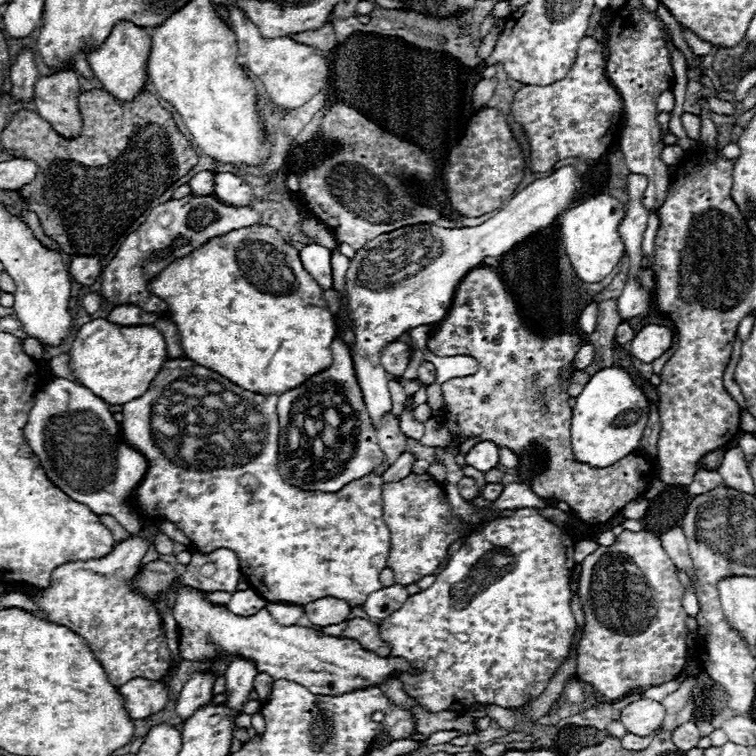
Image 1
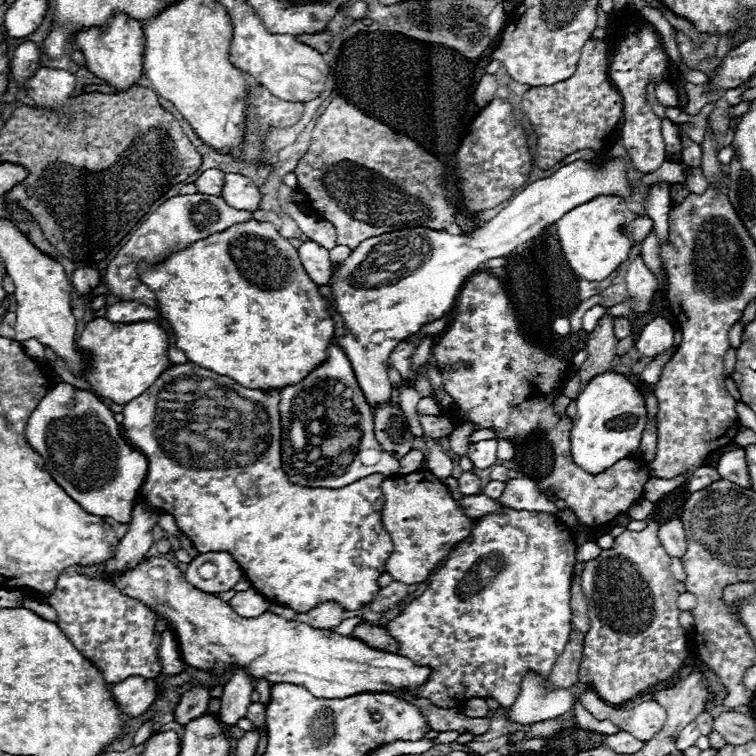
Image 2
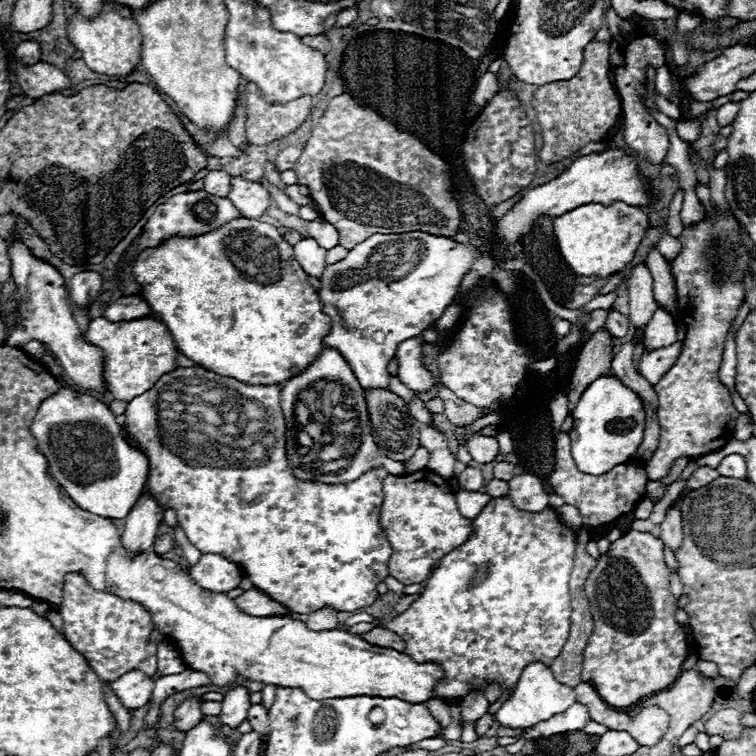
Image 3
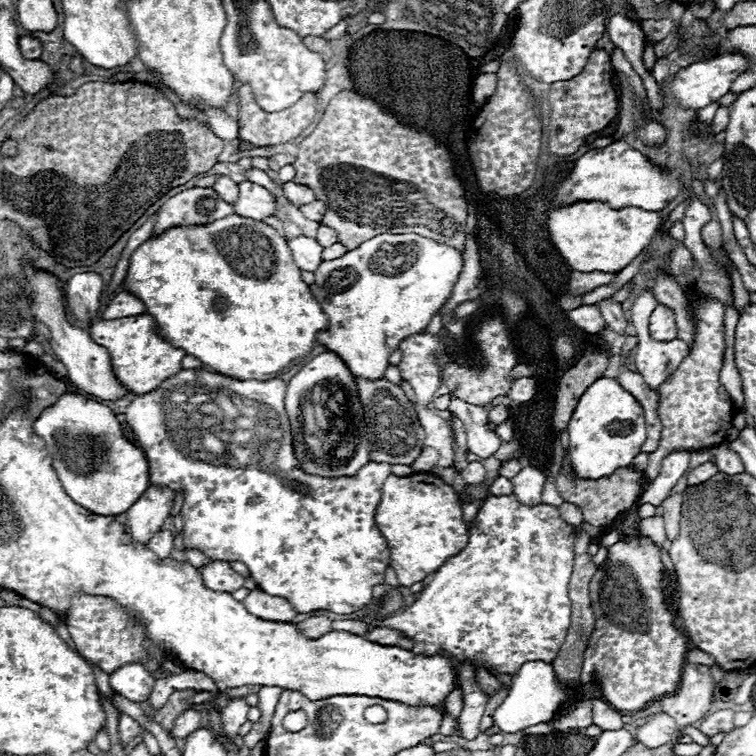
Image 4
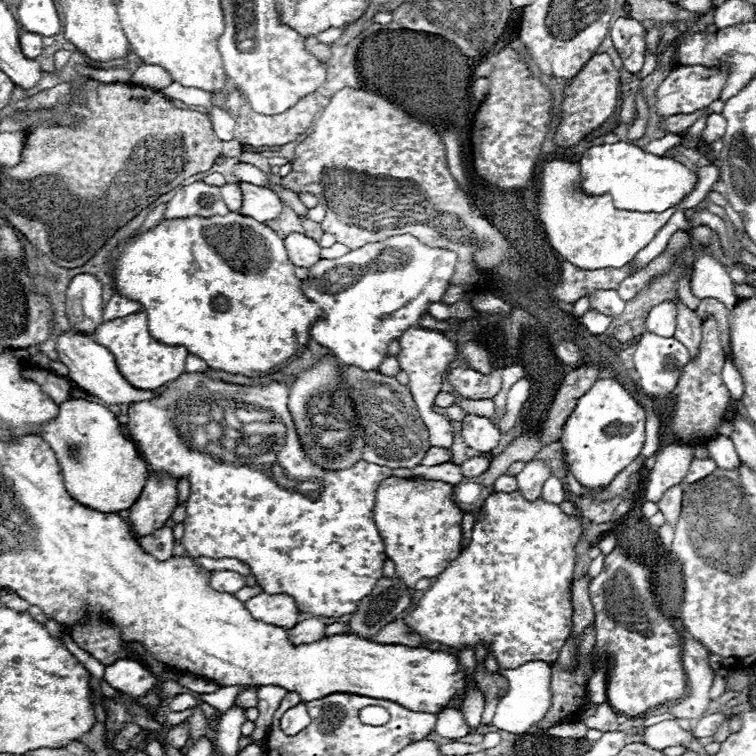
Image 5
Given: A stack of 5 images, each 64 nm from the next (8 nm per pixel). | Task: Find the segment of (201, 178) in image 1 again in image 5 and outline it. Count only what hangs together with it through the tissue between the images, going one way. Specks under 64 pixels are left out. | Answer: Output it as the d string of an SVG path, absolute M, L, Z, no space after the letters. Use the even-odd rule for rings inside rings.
M226 182L224 186L220 186L220 194L222 194L226 206L228 206L232 212L238 212L238 208L240 208L240 204L242 204L242 192L240 192L238 184Z

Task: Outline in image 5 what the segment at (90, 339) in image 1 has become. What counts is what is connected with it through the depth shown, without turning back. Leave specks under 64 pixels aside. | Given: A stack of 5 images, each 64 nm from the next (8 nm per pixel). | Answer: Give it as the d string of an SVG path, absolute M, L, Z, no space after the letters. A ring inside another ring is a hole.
M136 312L126 318L102 322L94 330L92 338L114 354L120 374L138 390L158 390L160 386L178 378L184 372L184 360L188 356L188 350L184 346L168 346L168 344L154 340L148 332L146 312Z

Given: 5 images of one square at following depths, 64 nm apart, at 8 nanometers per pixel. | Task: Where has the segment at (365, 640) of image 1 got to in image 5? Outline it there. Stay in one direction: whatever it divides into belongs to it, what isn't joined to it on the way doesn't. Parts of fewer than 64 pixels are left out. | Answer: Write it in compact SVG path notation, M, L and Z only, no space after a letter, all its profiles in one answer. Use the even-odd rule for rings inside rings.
M396 620L396 622L384 626L378 634L372 636L372 640L380 642L380 644L402 644L402 646L410 646L410 648L420 646L420 636L410 632L402 620Z

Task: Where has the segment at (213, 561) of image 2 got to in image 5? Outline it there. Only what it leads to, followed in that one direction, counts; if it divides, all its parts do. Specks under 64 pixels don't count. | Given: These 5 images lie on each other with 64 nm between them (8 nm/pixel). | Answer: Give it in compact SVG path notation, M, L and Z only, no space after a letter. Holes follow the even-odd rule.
M212 570L210 572L210 586L218 592L234 594L246 586L246 578L232 570Z

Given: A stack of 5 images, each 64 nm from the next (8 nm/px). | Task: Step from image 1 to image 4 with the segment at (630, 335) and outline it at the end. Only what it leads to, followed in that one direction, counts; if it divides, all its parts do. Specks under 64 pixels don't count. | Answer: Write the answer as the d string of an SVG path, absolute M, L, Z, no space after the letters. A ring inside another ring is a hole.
M602 300L598 304L606 324L610 324L608 328L612 328L616 334L624 334L626 332L626 326L628 326L628 320L624 316L624 310L620 306L620 302L610 302L610 300Z

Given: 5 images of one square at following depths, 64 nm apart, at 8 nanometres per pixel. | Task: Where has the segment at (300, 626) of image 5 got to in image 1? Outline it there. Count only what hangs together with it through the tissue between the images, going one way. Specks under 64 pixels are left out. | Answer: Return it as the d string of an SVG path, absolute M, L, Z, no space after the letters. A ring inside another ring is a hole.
M328 596L328 598L320 598L316 602L310 602L304 606L306 616L310 618L312 624L316 626L330 626L330 624L340 624L348 618L350 614L350 606L348 602Z

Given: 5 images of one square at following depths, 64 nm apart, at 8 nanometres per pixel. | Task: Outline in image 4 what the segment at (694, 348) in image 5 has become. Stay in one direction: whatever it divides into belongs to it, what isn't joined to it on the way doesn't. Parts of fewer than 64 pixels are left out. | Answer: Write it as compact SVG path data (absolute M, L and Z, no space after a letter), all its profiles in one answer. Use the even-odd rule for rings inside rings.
M658 274L656 276L654 298L656 298L658 304L664 304L664 306L668 306L674 312L676 326L678 326L678 338L684 340L686 344L692 344L692 316L690 316L690 308L686 304L682 288L674 280L674 276L668 276L668 274Z

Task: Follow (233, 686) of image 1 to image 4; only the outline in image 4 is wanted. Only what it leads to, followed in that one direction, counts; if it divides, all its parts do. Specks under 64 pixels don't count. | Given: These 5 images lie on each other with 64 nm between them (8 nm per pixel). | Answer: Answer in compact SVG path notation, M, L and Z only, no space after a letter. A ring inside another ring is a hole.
M230 698L230 702L222 708L220 716L222 716L222 728L224 728L224 736L228 740L232 740L240 726L246 722L246 714L248 714L250 706L246 704L244 698Z

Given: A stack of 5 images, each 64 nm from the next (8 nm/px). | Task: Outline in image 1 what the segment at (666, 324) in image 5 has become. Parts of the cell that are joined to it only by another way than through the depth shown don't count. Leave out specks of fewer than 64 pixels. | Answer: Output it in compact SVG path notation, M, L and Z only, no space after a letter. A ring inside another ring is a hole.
M648 324L630 342L630 354L640 362L654 362L672 348L672 332L666 326Z

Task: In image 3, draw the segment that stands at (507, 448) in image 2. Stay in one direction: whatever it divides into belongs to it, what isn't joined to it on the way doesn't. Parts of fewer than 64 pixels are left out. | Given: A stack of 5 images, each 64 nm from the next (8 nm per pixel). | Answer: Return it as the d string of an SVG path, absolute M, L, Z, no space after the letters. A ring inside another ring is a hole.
M498 430L496 440L498 440L498 446L500 446L500 452L502 454L510 454L514 450L514 442L512 442L508 430Z

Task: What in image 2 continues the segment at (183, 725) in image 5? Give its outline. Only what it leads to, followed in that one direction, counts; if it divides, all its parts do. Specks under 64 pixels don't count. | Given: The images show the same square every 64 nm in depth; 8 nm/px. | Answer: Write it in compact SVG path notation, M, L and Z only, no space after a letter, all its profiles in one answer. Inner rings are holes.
M198 682L190 684L190 688L182 694L180 702L174 708L174 716L178 724L188 724L192 718L198 718L204 714L210 702L210 690L206 686L200 686Z

